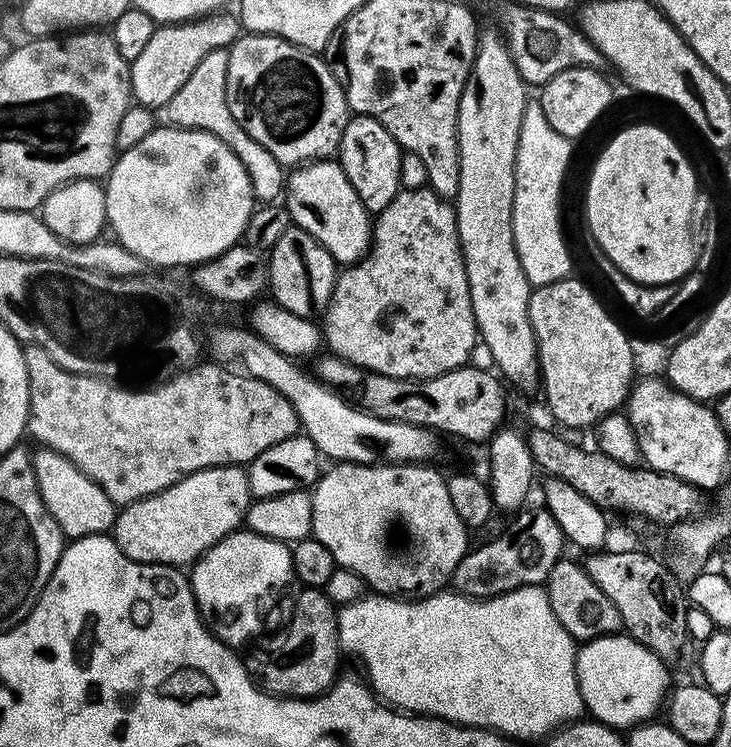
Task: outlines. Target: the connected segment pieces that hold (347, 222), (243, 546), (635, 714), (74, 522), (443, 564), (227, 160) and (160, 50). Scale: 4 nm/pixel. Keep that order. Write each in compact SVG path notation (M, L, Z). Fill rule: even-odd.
M335 159L313 160L311 163L293 167L286 176L286 207L291 223L295 227L306 230L306 234L314 237L334 257L337 265L354 264L357 260L368 255L372 243L373 221L362 206L350 178L346 178L342 166Z
M237 530L222 538L210 550L191 565L190 579L192 593L200 611L200 617L218 639L233 650L240 650L243 644L251 645L255 636L263 632L275 634L292 619L292 611L298 595L298 581L294 574L292 549L274 538L262 538L247 530Z
M627 634L585 640L579 645L576 653L576 677L585 709L590 713L591 719L599 720L601 724L609 724L617 730L631 730L638 724L651 721L655 717L652 715L659 708L661 711L670 691L668 668L669 665L661 660L658 654L654 654L654 650L642 646Z
M40 446L32 452L32 465L36 471L42 502L46 510L50 510L54 522L58 522L58 526L64 531L65 537L102 536L115 525L117 505L106 498L103 490L89 476L82 474L82 470L78 470L78 466L70 462L70 458Z
M343 462L337 463L335 466L332 466L332 469L325 471L321 475L320 479L316 481L314 487L311 489L312 494L312 536L318 542L322 542L322 546L326 546L326 550L330 550L330 554L336 560L339 567L345 568L346 570L354 570L354 574L358 574L364 580L365 585L373 593L379 594L381 596L391 596L393 598L423 598L425 596L434 596L437 592L441 591L451 581L454 570L458 566L458 562L462 562L462 558L470 550L469 545L469 529L465 528L462 518L458 518L458 513L454 511L454 505L450 502L450 490L448 489L447 479L442 475L439 476L434 469L428 468L432 466L425 466L423 463L418 464L345 464Z
M156 126L152 132L146 134L146 138L142 138L133 148L121 151L117 155L116 162L106 177L106 187L104 188L108 212L107 223L110 228L116 231L114 236L118 243L126 246L126 250L138 254L138 258L142 258L145 265L161 264L164 268L186 267L185 269L187 269L189 266L204 264L210 259L218 258L224 251L239 245L258 201L256 195L252 193L250 174L246 174L246 166L242 166L242 162L238 162L238 154L234 154L234 150L230 150L230 146L226 146L226 142L222 142L222 138L214 138L214 134L203 132L200 128L163 127Z
M213 14L182 24L166 24L155 29L142 54L130 62L132 99L137 105L151 110L163 109L178 94L179 88L194 74L198 62L219 48L229 49L241 35L242 25L235 15Z

